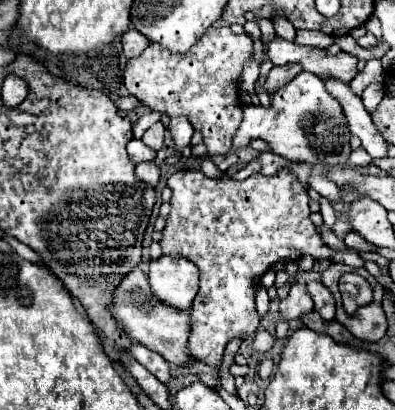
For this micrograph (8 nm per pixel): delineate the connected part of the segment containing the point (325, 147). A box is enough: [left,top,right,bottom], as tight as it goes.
[232,72,350,196]

